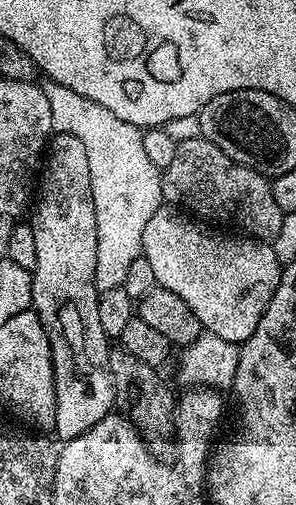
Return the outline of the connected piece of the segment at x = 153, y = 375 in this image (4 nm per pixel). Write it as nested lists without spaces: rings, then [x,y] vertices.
[[[122,346],[112,347],[109,374],[113,378],[115,408],[126,413],[148,445],[165,443],[167,435],[172,435],[173,421],[177,416],[177,392],[159,377],[160,373],[156,369],[141,362],[141,358],[133,358],[133,354],[126,352]]]

